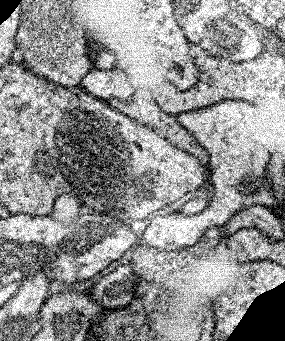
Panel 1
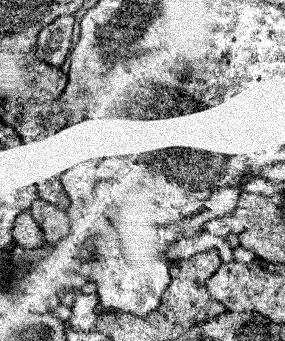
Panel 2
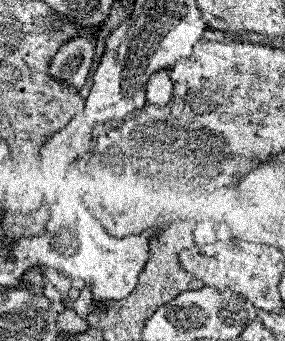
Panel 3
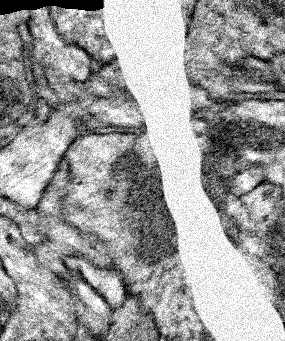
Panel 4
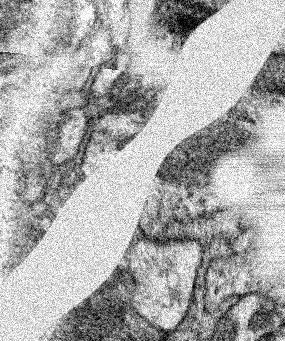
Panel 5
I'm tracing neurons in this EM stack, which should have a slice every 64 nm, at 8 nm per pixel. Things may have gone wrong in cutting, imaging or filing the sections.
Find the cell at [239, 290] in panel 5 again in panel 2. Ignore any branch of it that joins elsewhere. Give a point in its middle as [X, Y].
[274, 290]

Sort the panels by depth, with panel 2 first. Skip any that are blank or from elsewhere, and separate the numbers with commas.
2, 3, 1, 4, 5

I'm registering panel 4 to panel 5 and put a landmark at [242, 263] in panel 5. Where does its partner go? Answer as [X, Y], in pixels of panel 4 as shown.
[31, 266]

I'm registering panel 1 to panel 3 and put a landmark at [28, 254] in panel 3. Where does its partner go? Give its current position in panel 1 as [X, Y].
[284, 210]

